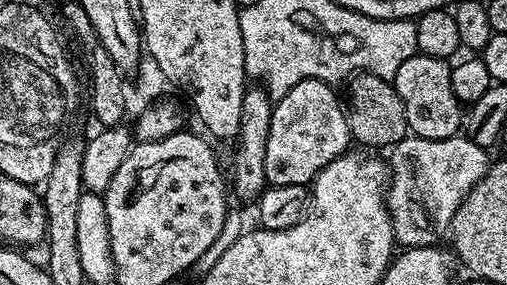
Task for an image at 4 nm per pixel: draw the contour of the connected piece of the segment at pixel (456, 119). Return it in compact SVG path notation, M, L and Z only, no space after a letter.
M421 53L408 57L392 80L404 101L406 126L420 139L451 139L459 134L464 123L464 107L456 93L452 93L451 66L444 59L428 57Z

